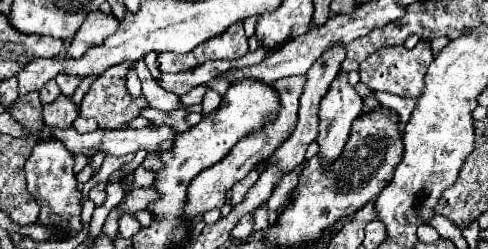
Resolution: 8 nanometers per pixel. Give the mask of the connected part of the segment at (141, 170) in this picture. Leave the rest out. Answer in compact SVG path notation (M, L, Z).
M138 166L138 168L134 170L134 184L132 184L132 186L136 186L136 188L154 186L154 178L156 178L156 174L154 174L152 170L146 170L144 166Z

